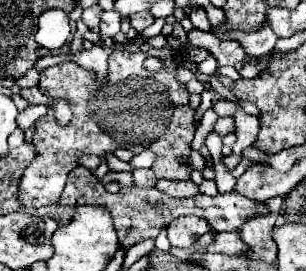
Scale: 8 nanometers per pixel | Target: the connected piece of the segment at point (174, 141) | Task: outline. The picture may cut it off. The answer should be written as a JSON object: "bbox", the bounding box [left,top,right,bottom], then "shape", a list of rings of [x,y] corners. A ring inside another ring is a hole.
{"bbox":[20,46,194,208],"shape":[[[170,46],[162,48],[162,50],[150,50],[150,52],[118,52],[114,50],[108,58],[108,78],[104,84],[98,82],[96,72],[82,68],[76,62],[64,62],[58,66],[50,66],[40,74],[40,82],[38,88],[44,96],[48,98],[64,98],[70,102],[72,108],[72,120],[66,126],[60,126],[56,122],[54,116],[54,108],[48,108],[48,112],[42,116],[44,124],[34,124],[34,150],[36,150],[36,158],[30,162],[30,166],[26,168],[22,182],[20,182],[20,196],[22,196],[22,204],[30,206],[30,208],[40,208],[52,202],[58,202],[64,184],[66,184],[66,174],[78,166],[80,156],[84,154],[96,154],[96,156],[104,156],[108,152],[114,152],[116,148],[128,148],[132,152],[142,152],[142,150],[152,150],[156,154],[156,164],[154,164],[154,174],[156,178],[168,178],[168,180],[188,180],[190,178],[190,168],[180,164],[178,160],[182,156],[190,154],[190,142],[194,138],[194,108],[188,106],[188,92],[184,88],[184,84],[180,84],[174,74],[176,74],[176,60],[174,60],[174,50]],[[146,58],[158,58],[162,60],[162,70],[160,72],[148,72],[144,68],[144,60]]]}

